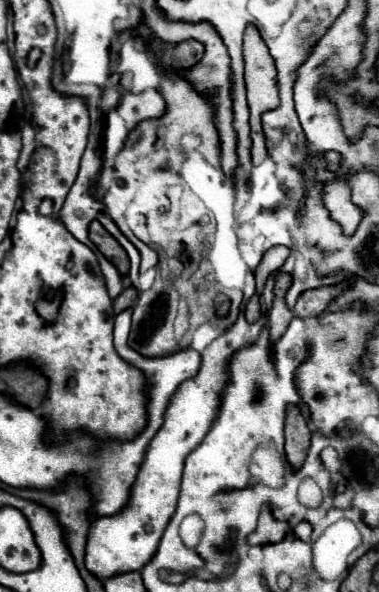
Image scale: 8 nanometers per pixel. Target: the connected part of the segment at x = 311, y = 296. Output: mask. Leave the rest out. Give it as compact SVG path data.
M324 286L324 288L316 288L316 290L306 290L300 294L292 314L298 318L316 318L318 314L322 314L328 306L328 302L340 294L342 286Z

